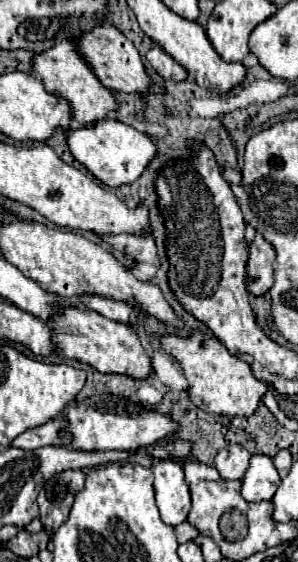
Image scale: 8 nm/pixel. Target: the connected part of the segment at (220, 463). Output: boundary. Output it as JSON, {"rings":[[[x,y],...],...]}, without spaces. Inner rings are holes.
{"rings":[[[230,445],[218,451],[214,459],[214,467],[218,469],[222,479],[240,479],[248,467],[250,453],[242,445]]]}

